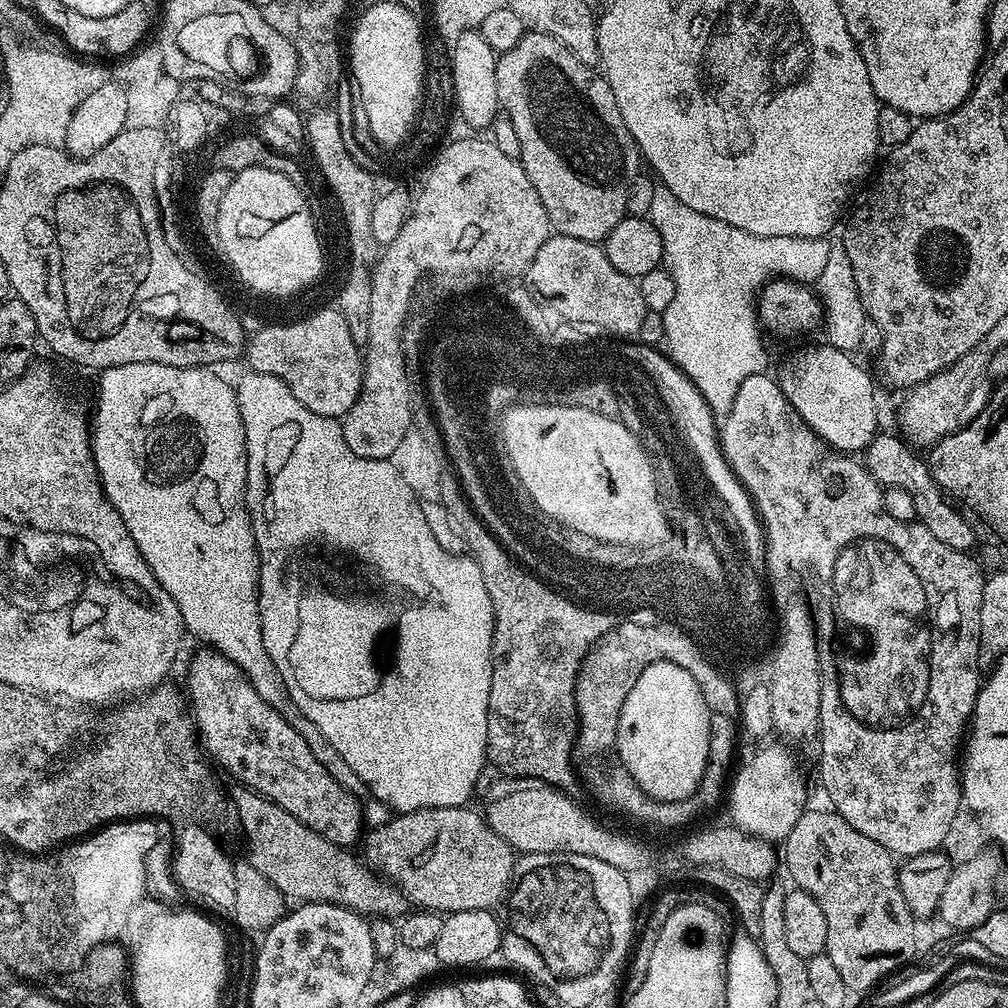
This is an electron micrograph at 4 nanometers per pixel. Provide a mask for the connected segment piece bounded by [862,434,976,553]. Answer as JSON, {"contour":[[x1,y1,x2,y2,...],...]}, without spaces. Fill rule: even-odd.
{"contour":[[877,434,863,453,864,467,884,488,901,488,916,499,916,515,919,523,928,528,930,534,938,538,938,542,959,552,971,553,972,547,976,544,976,532,972,529,971,522,959,512,961,509,949,499,944,489,938,486,938,482,932,476,929,461,925,457,923,460,922,457,915,456,912,453,915,451,899,435,896,436]]}

